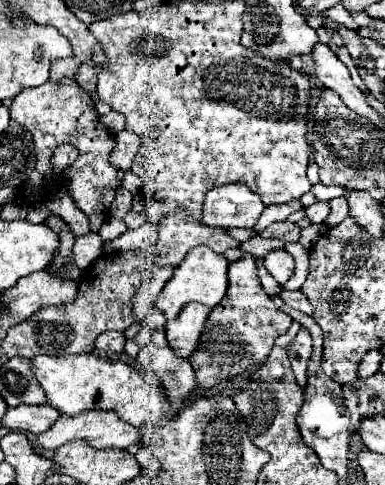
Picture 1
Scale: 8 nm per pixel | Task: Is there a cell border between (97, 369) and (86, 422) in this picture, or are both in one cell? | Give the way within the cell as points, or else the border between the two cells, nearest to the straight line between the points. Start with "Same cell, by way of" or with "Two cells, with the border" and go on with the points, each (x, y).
Two cells, with the border (60, 413), (75, 416), (88, 410), (112, 411), (116, 412), (124, 422), (143, 430)

